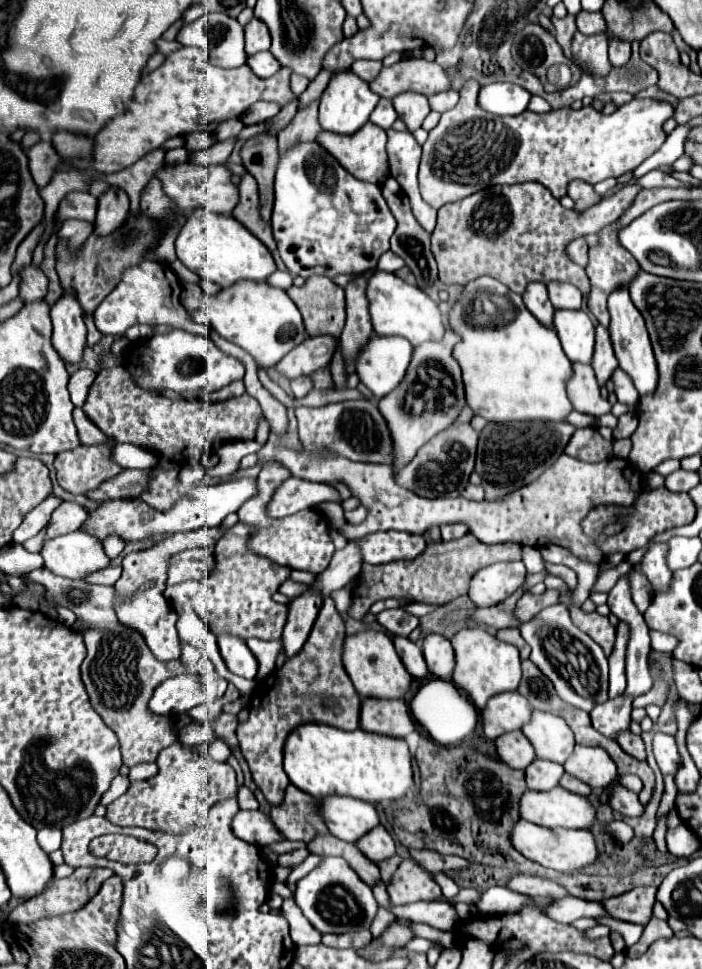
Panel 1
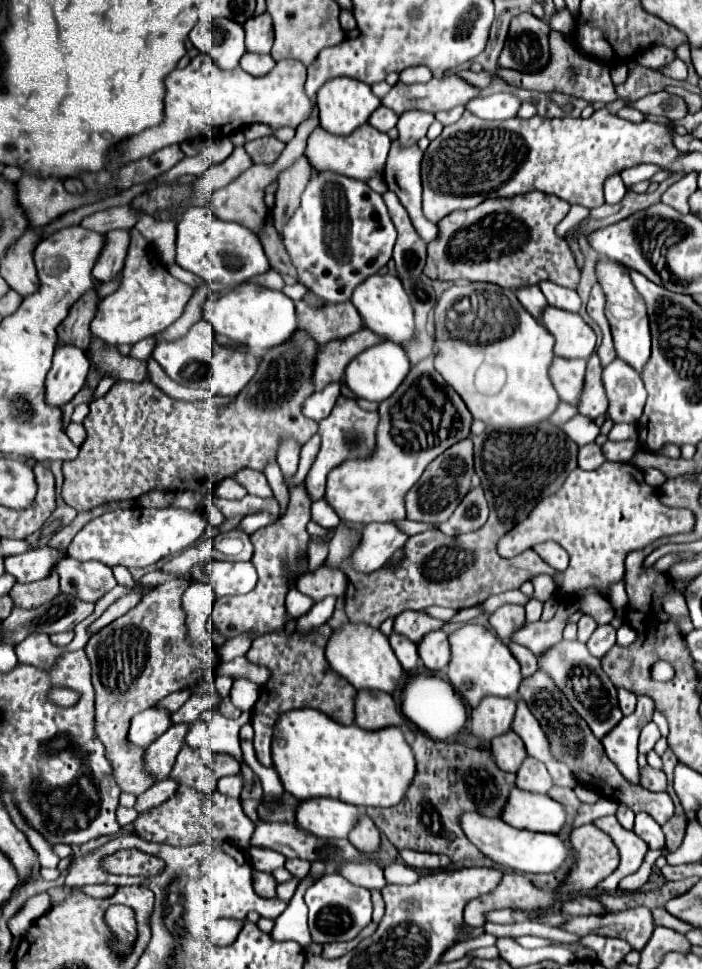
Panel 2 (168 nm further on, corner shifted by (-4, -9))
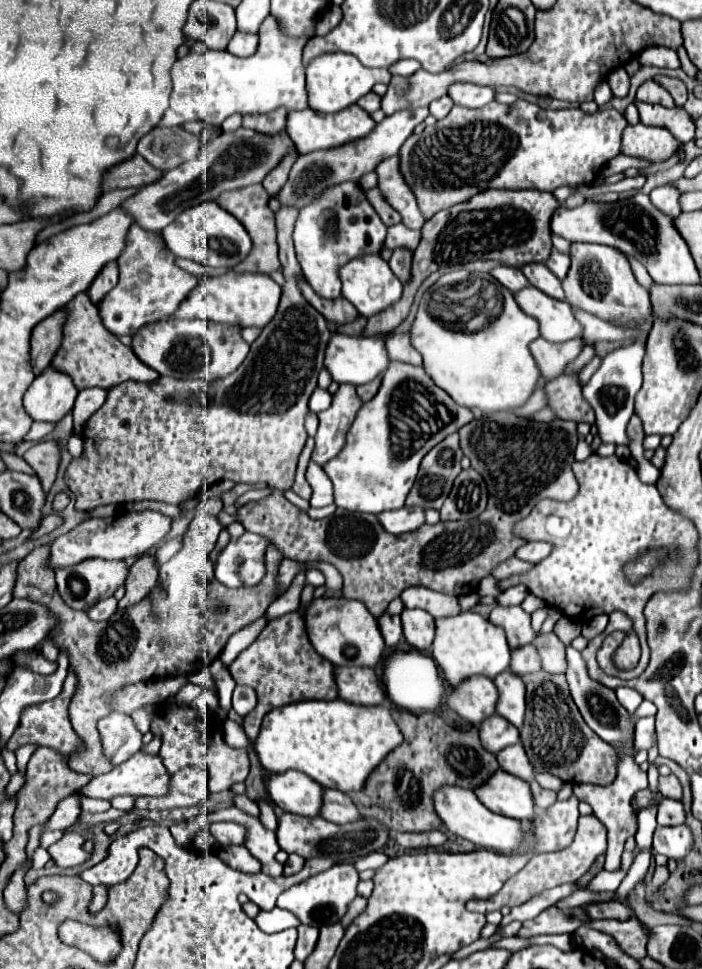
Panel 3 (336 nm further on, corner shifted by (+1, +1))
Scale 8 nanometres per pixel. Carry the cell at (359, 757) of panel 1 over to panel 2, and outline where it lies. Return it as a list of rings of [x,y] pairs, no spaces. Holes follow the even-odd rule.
[[[313,708],[297,709],[280,716],[278,724],[274,726],[274,768],[280,774],[284,790],[298,800],[326,796],[360,808],[396,806],[406,796],[416,774],[412,750],[400,728],[390,728],[390,732],[362,732],[362,728],[356,724],[342,728],[342,724],[334,724],[326,714]]]

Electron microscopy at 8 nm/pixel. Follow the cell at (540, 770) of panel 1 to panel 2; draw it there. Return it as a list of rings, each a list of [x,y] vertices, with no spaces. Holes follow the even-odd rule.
[[[528,758],[526,764],[522,764],[520,772],[516,774],[516,786],[526,792],[548,794],[548,790],[554,786],[554,782],[544,764],[538,764],[538,760]]]

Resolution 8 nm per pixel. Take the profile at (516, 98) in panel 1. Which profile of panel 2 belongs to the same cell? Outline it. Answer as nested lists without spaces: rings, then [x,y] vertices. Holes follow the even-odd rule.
[[[510,92],[500,94],[488,94],[488,96],[476,96],[472,98],[466,108],[484,120],[508,120],[518,114],[522,106],[522,100]]]

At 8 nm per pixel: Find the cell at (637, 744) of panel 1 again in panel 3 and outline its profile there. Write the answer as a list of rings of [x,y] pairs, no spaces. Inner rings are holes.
[[[673,774],[659,778],[659,790],[661,790],[661,794],[665,798],[673,798],[673,800],[681,800],[683,798],[683,788],[681,788],[679,780]]]

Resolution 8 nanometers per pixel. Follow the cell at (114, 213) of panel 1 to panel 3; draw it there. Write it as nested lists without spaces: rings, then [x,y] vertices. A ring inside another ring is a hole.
[[[111,262],[109,266],[105,266],[105,270],[101,270],[101,274],[93,280],[91,288],[87,290],[89,292],[89,300],[97,306],[105,294],[117,284],[117,278],[119,278],[119,270],[117,270],[117,264]]]

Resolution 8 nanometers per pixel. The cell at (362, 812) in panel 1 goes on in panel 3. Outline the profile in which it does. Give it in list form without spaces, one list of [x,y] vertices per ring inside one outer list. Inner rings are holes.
[[[297,770],[285,774],[267,774],[263,780],[269,798],[283,810],[301,816],[317,816],[323,788]]]

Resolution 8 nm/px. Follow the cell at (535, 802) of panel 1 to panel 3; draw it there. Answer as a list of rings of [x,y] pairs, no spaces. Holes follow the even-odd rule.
[[[497,770],[495,774],[491,774],[487,782],[475,788],[475,794],[495,814],[509,816],[515,820],[535,818],[529,784],[517,776],[507,774],[505,770]]]

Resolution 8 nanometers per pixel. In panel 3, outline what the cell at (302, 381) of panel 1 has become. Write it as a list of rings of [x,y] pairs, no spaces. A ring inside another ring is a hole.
[[[317,388],[317,390],[311,394],[309,410],[311,410],[311,412],[321,412],[321,410],[327,410],[329,406],[331,406],[331,394],[329,394],[327,390]]]

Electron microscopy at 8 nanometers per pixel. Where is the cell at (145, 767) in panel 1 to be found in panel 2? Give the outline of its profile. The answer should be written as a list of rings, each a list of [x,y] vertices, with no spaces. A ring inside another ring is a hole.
[[[170,778],[158,780],[158,782],[154,782],[146,792],[142,792],[142,794],[136,798],[134,808],[140,810],[140,812],[144,812],[144,810],[148,810],[148,808],[154,808],[154,806],[166,802],[174,792],[176,792],[176,782],[174,782],[174,780],[170,780]]]

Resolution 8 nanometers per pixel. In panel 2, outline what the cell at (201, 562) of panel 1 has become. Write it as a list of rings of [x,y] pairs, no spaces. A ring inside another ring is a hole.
[[[208,562],[210,586],[216,596],[246,594],[256,586],[256,570],[250,562]]]

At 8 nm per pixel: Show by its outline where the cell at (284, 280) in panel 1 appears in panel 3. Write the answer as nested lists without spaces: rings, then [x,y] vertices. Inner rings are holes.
[[[261,184],[255,186],[245,186],[241,190],[233,190],[233,192],[225,192],[221,194],[215,201],[221,208],[225,208],[227,212],[231,212],[249,232],[251,240],[253,240],[253,248],[251,254],[245,258],[245,262],[241,262],[239,266],[235,266],[237,272],[261,272],[261,274],[269,274],[273,270],[279,270],[279,258],[277,258],[277,240],[275,240],[275,214],[269,208],[269,194],[265,192],[265,188]]]

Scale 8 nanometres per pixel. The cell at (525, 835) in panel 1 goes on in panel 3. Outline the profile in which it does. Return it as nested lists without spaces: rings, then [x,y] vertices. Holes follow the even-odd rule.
[[[441,786],[433,794],[433,808],[435,808],[437,816],[441,818],[443,826],[451,834],[465,838],[479,848],[489,848],[489,850],[495,850],[501,854],[511,854],[511,852],[521,850],[523,844],[527,842],[527,834],[521,830],[521,822],[487,810],[479,802],[479,798],[475,796],[473,790],[465,790],[459,786]]]

